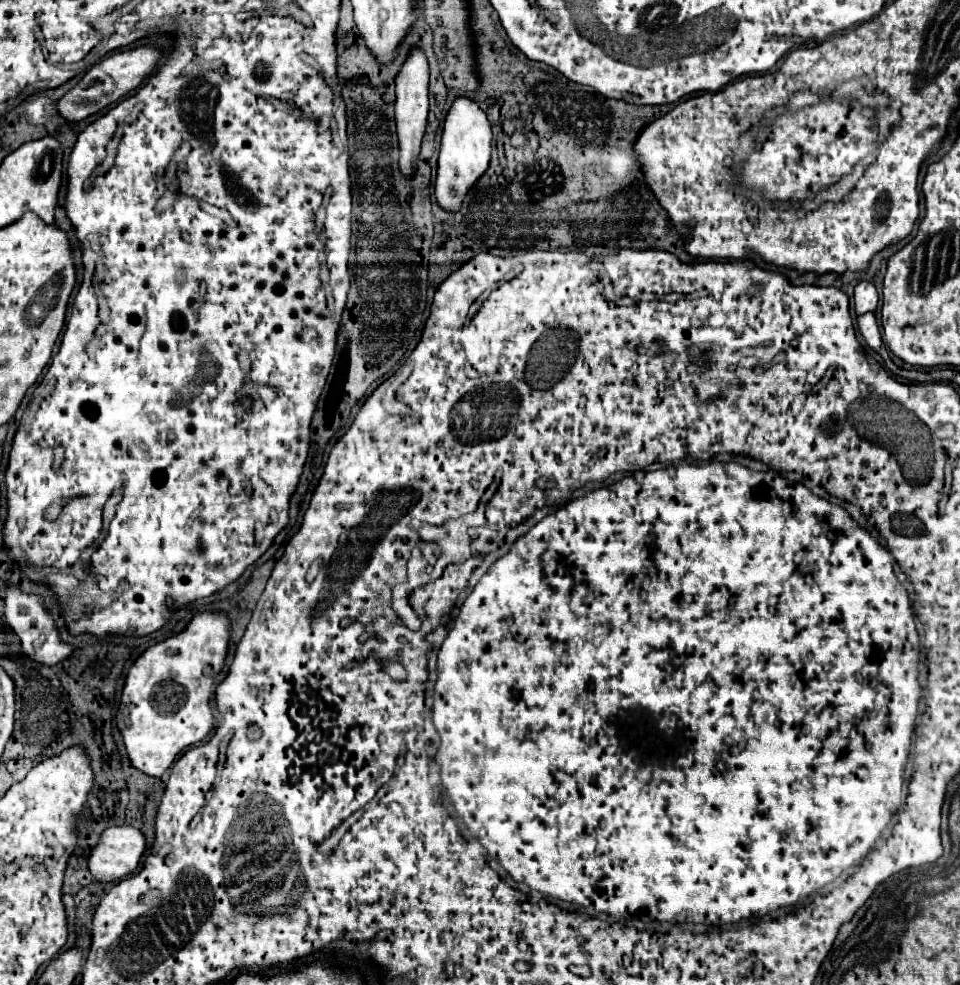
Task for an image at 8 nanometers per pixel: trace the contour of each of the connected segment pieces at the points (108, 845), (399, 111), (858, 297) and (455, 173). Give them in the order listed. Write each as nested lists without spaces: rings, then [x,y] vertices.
[[[132,826],[106,828],[92,848],[88,870],[98,882],[114,882],[132,874],[146,850],[146,840]]]
[[[412,50],[404,62],[400,74],[396,76],[396,134],[400,144],[400,172],[412,178],[412,168],[416,168],[416,158],[420,154],[420,142],[426,132],[428,118],[428,62],[422,50]]]
[[[860,282],[854,290],[854,310],[858,316],[874,312],[878,306],[878,292],[870,282]]]
[[[468,98],[454,100],[444,124],[434,190],[438,206],[442,206],[446,212],[460,212],[464,196],[476,186],[476,180],[486,172],[490,164],[490,142],[492,142],[490,122],[486,114],[478,108],[478,104]]]

